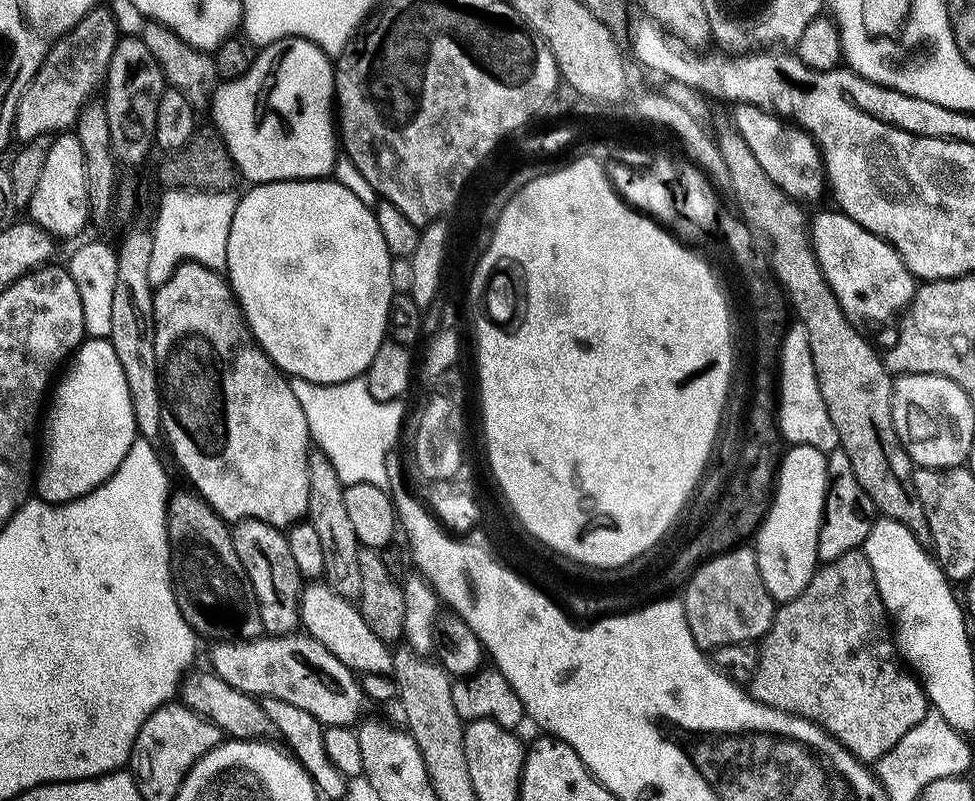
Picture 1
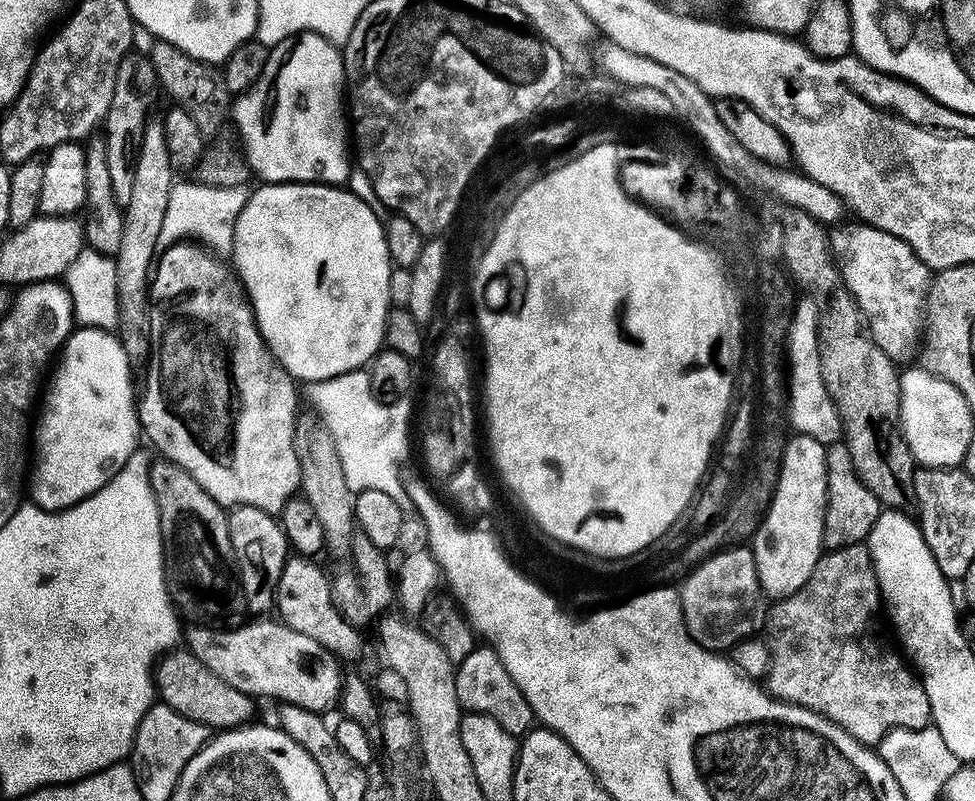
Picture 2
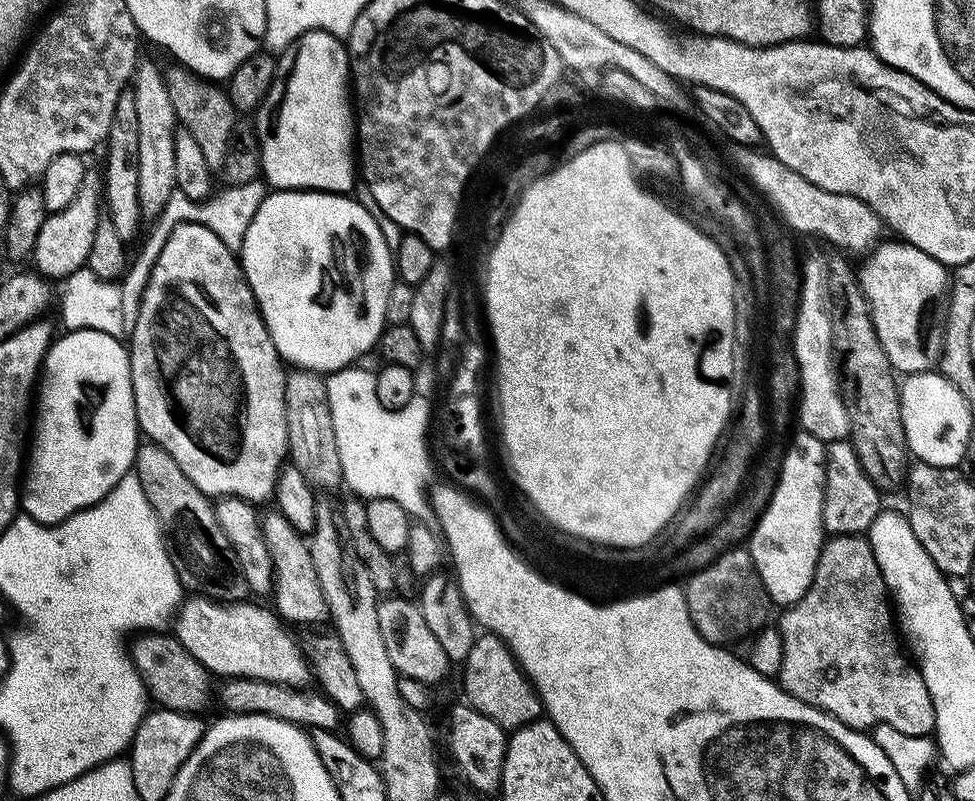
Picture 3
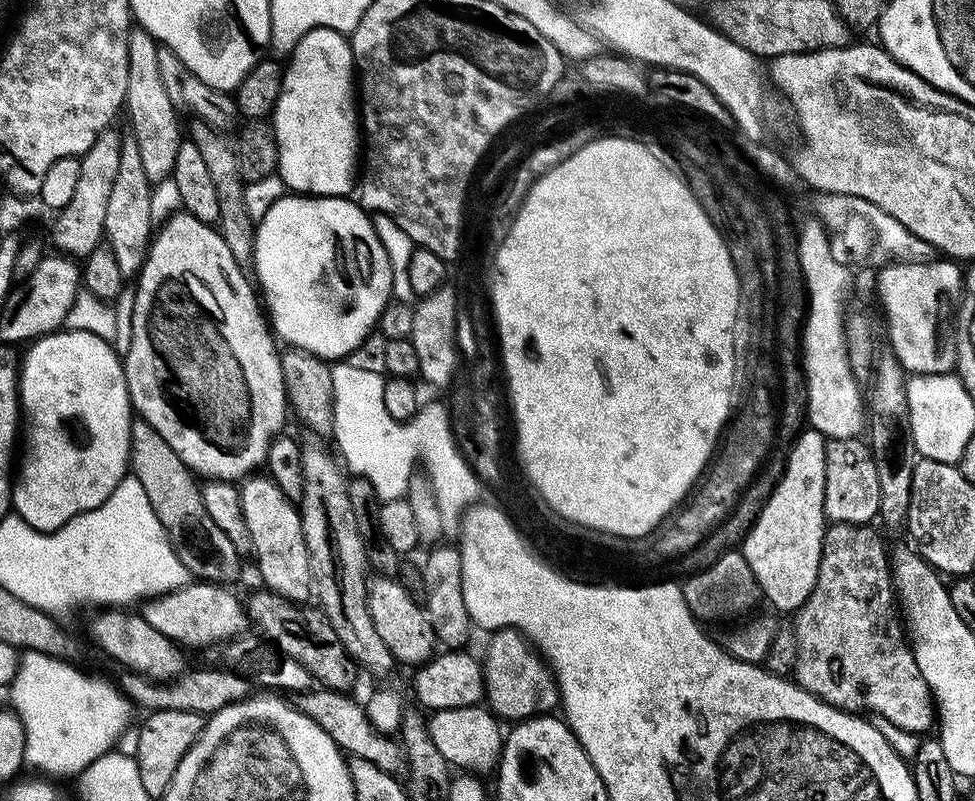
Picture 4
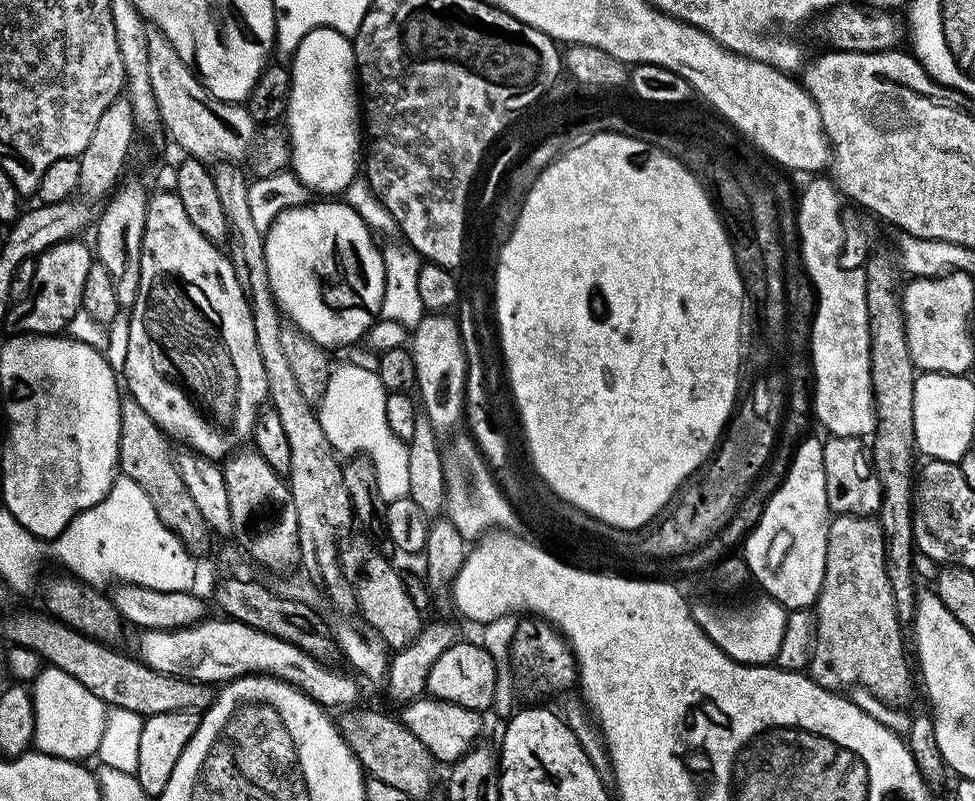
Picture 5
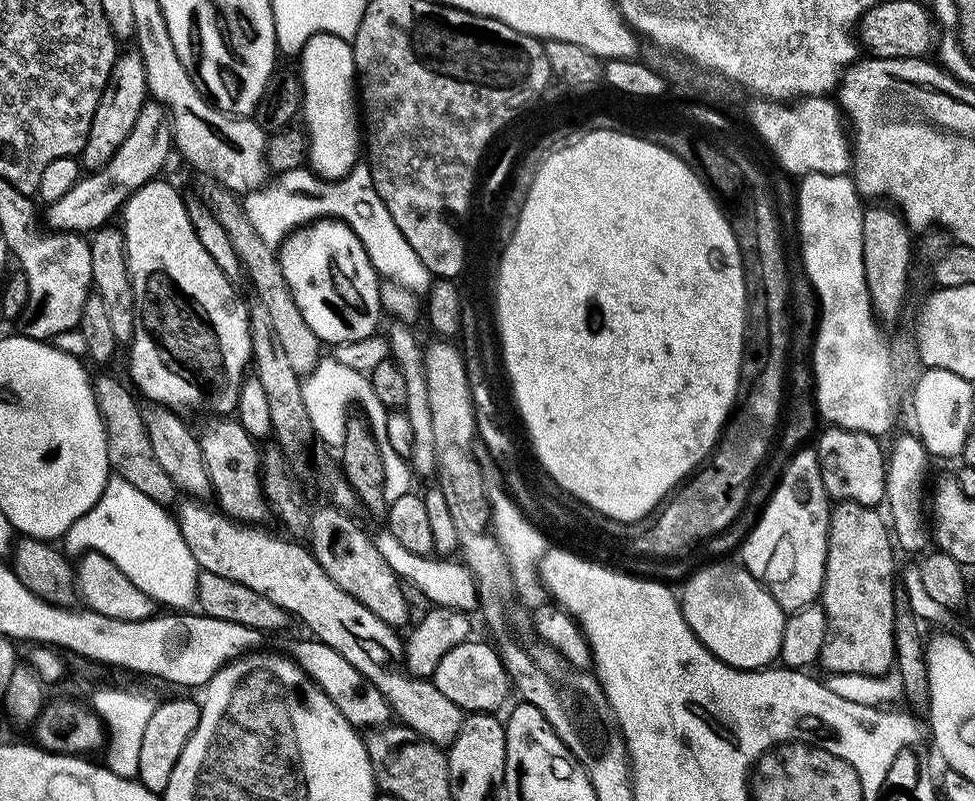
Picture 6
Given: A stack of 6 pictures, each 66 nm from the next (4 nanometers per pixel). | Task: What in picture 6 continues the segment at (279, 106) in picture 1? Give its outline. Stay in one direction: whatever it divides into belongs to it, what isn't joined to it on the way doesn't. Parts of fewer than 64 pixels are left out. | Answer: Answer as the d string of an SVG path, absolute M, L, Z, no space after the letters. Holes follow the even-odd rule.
M319 32L304 43L299 60L303 86L301 115L308 134L309 167L321 179L340 180L356 167L360 160L358 154L362 152L362 126L356 99L356 63L351 43L329 32Z

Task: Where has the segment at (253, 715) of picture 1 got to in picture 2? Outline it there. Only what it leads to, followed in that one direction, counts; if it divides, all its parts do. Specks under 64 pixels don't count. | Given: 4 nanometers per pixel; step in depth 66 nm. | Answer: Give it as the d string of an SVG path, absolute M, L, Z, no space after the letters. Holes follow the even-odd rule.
M175 648L157 661L154 683L159 699L176 713L191 721L202 722L212 730L243 727L253 719L255 701L219 678L187 648Z

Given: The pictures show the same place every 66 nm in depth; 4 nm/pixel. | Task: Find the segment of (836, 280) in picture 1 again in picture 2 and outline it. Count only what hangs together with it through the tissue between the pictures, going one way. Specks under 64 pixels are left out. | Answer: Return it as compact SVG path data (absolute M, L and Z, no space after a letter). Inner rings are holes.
M855 223L831 229L832 257L836 259L836 267L856 299L872 341L893 362L908 360L911 356L913 359L922 340L922 317L926 312L930 269L916 257L911 246L902 242L902 238L870 224Z

